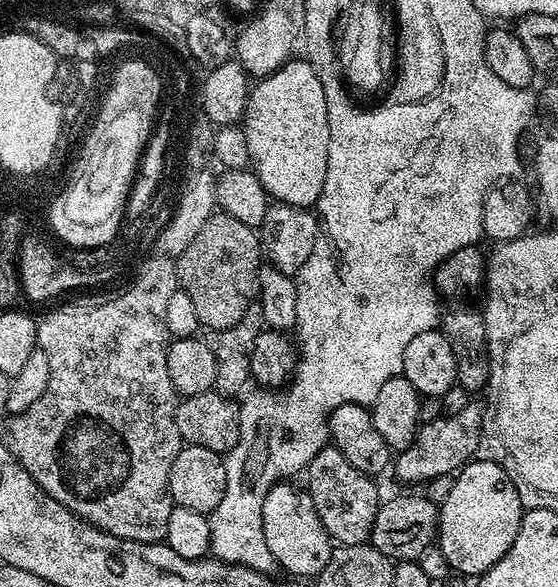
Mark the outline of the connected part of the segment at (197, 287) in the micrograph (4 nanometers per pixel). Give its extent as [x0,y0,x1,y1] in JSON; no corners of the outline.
[178,212,261,331]

